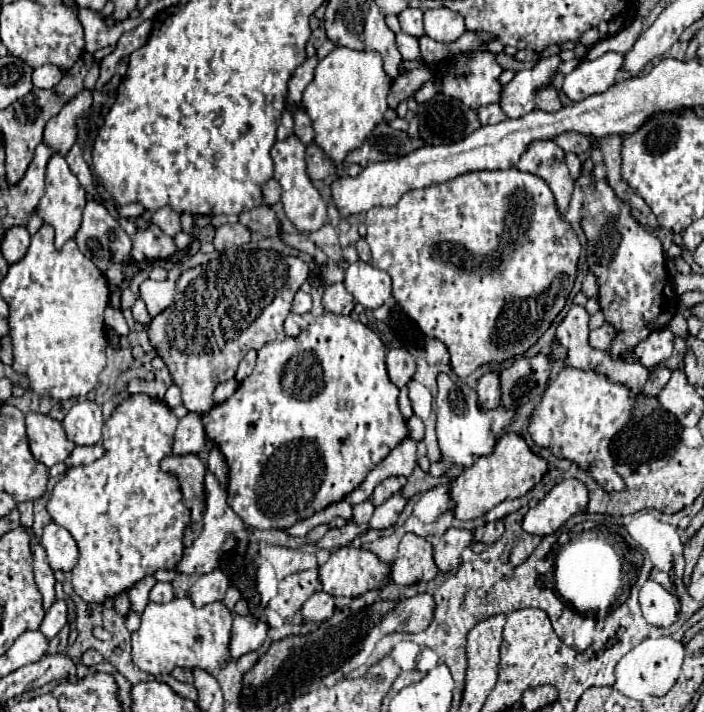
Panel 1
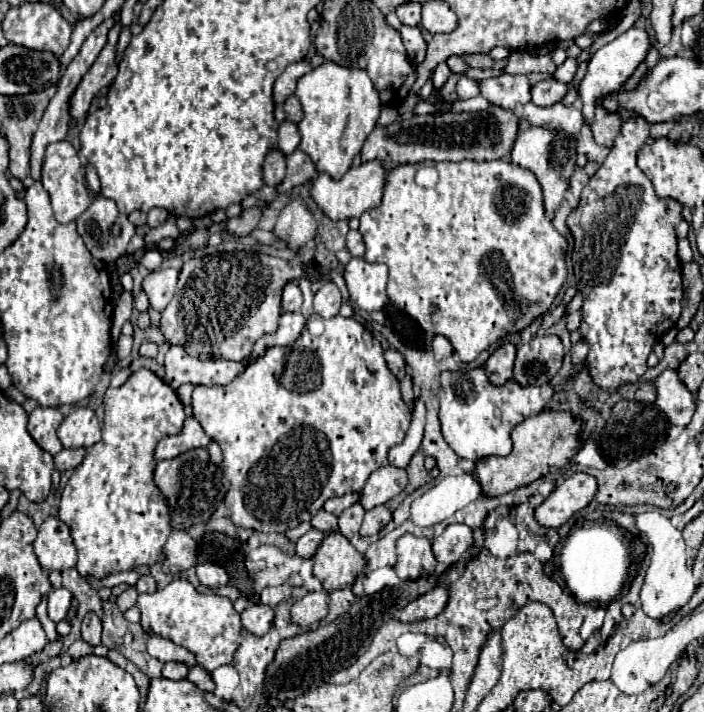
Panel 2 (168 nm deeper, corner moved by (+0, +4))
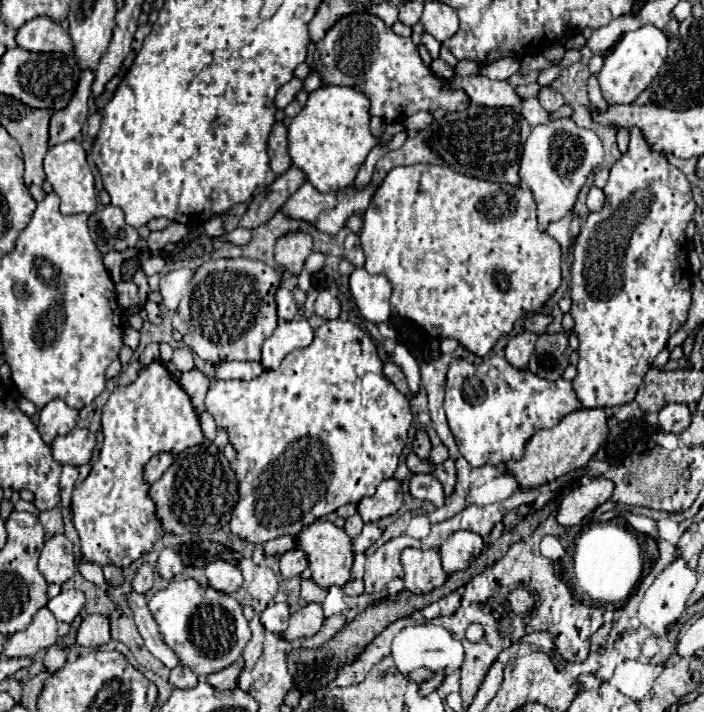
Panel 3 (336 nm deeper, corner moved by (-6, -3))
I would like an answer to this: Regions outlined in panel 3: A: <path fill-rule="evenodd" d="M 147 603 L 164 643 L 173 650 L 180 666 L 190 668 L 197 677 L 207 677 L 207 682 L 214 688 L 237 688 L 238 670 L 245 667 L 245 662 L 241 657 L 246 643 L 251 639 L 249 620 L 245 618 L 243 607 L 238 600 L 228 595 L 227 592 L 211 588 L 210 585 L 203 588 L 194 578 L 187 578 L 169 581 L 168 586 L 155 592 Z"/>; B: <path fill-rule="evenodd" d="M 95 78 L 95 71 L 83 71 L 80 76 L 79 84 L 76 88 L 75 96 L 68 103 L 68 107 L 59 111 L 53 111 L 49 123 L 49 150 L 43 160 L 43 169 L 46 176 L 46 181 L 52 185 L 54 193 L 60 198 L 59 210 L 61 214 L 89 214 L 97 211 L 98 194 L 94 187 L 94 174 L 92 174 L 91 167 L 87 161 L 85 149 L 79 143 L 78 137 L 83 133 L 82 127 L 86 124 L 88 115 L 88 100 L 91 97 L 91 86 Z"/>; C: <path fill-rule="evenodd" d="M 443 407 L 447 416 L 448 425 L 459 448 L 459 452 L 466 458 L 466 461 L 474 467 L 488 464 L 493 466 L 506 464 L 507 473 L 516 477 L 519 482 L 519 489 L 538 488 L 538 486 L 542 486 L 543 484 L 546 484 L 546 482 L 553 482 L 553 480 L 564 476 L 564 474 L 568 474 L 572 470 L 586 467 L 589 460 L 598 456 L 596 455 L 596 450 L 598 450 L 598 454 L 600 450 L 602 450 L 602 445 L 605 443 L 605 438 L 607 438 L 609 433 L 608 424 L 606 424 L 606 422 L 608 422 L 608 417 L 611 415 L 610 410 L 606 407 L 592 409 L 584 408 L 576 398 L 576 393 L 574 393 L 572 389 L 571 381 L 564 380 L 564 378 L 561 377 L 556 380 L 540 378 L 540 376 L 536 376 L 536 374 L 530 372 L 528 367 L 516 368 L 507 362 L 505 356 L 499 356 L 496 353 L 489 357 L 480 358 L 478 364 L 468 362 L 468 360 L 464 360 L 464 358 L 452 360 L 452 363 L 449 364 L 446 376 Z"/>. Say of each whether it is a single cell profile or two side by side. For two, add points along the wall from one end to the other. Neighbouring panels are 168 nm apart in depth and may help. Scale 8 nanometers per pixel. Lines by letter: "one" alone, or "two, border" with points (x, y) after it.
A: two, border (241, 658), (218, 671), (214, 671), (207, 677)
B: two, border (77, 138), (70, 138), (49, 147)
C: two, border (583, 407), (570, 411), (551, 427), (538, 430), (524, 447), (521, 458), (505, 463)

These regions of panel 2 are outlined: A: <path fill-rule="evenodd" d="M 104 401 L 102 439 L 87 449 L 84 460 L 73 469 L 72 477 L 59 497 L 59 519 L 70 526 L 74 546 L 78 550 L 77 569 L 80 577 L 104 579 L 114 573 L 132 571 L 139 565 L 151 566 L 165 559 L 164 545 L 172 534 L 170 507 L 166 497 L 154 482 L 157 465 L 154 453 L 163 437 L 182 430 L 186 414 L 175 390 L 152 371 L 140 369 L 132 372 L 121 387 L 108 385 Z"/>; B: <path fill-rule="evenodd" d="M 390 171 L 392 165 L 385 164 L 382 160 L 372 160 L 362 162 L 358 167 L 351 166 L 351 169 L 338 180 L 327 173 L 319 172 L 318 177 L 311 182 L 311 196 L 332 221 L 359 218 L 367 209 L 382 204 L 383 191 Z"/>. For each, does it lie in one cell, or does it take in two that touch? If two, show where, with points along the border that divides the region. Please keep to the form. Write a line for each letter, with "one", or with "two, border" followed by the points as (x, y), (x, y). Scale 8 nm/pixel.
A: one
B: one

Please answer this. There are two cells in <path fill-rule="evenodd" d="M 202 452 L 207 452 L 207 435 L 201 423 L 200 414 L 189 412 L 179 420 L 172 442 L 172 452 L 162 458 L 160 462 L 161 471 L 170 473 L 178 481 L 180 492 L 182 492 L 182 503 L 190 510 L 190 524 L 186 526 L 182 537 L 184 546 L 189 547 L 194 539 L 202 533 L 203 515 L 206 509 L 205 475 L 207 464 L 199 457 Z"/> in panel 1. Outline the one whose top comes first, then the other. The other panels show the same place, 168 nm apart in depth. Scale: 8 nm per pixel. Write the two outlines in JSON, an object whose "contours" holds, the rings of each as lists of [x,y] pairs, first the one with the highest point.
{"contours":[[[[189,412],[179,420],[172,442],[174,455],[202,454],[207,452],[207,435],[200,414]]],[[[199,454],[168,455],[160,462],[161,471],[170,473],[178,481],[182,492],[182,503],[190,510],[190,524],[182,537],[184,546],[189,547],[202,533],[203,515],[206,509],[205,475],[207,464]]]]}

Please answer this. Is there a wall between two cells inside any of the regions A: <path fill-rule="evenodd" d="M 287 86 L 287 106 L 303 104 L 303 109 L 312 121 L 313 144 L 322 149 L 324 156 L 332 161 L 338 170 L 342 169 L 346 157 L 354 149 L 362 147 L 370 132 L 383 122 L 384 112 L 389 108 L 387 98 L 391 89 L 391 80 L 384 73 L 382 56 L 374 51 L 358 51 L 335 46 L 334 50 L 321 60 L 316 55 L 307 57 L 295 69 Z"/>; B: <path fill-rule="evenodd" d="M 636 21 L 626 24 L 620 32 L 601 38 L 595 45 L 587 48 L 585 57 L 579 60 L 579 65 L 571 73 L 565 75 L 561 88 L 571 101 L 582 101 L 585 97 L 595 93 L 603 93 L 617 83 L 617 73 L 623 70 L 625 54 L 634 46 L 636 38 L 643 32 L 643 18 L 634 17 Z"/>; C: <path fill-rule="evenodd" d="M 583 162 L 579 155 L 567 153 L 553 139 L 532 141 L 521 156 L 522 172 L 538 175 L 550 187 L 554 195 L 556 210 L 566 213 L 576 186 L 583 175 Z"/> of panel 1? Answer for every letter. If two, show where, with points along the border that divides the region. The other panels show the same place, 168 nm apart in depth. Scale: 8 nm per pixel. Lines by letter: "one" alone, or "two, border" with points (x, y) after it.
A: two, border (319, 60), (313, 70), (312, 78), (302, 91), (301, 103)
B: two, border (624, 54), (614, 50), (607, 50), (592, 60), (584, 60), (579, 64)
C: two, border (566, 154), (564, 158), (566, 166), (569, 175), (575, 182)

